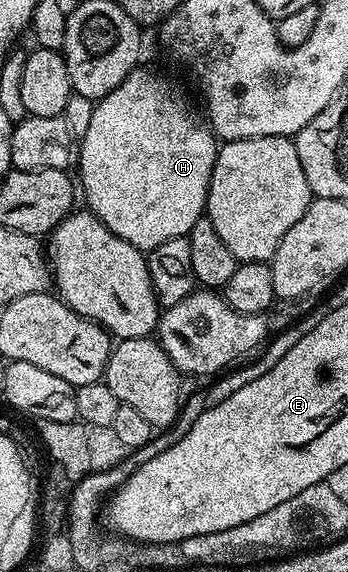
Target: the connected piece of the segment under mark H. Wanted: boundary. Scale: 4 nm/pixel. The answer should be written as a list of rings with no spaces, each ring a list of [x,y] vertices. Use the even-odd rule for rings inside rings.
[[[135,67],[122,80],[120,87],[116,87],[111,93],[104,95],[96,102],[88,129],[80,134],[80,146],[76,151],[76,169],[78,165],[76,177],[80,182],[81,196],[82,193],[86,196],[85,208],[89,212],[95,213],[100,219],[100,223],[104,223],[104,227],[108,227],[108,231],[112,231],[112,235],[120,235],[120,239],[124,239],[124,243],[132,243],[132,247],[149,251],[160,247],[160,243],[168,243],[168,239],[187,236],[192,231],[192,223],[196,223],[196,219],[200,219],[205,214],[208,183],[212,179],[212,167],[216,163],[220,141],[219,138],[215,137],[213,129],[203,120],[200,113],[200,118],[198,118],[197,111],[186,102],[185,95],[174,90],[172,82],[165,81],[160,74],[153,73],[150,69],[142,68]]]

